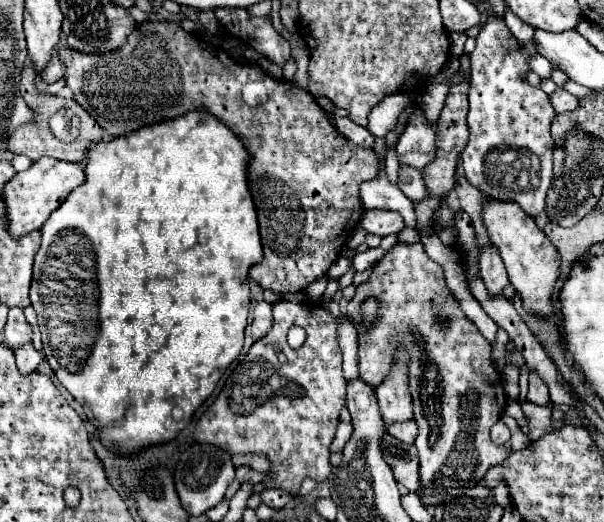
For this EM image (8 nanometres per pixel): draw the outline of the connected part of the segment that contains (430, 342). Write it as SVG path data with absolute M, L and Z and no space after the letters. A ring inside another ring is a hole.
M422 243L394 245L390 253L386 253L374 267L370 279L356 287L356 295L346 309L348 317L358 329L358 369L362 373L362 379L370 387L378 387L382 377L390 373L392 355L398 343L404 343L410 355L408 375L410 375L410 391L414 397L414 421L418 423L418 437L414 445L418 447L420 455L420 479L422 479L422 489L418 491L418 495L422 495L422 499L426 499L428 505L450 503L466 489L480 483L480 479L484 479L490 467L506 461L510 453L508 447L504 445L500 447L490 441L490 427L500 419L502 409L508 401L500 373L494 369L490 359L492 345L482 337L478 327L462 313L458 301L446 287L442 267L426 255ZM370 297L378 299L382 307L378 311L376 323L364 331L358 329L358 321L362 321L360 305Z

